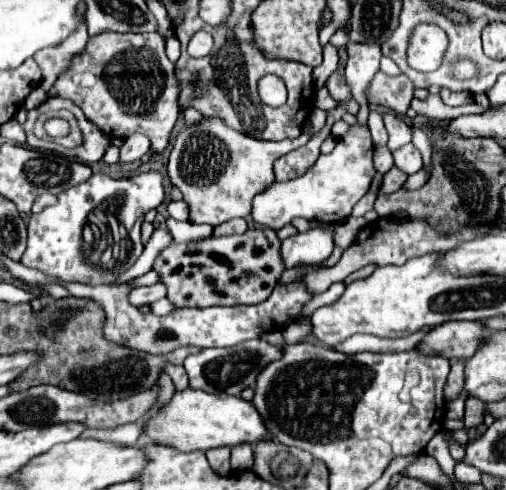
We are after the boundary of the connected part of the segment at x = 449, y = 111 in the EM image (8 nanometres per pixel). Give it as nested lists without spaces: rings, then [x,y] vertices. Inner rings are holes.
[[[428,94],[426,100],[420,100],[420,108],[414,108],[418,114],[434,120],[434,122],[448,122],[462,114],[482,114],[490,108],[482,108],[480,104],[472,102],[466,106],[446,106],[440,98],[440,94]]]

